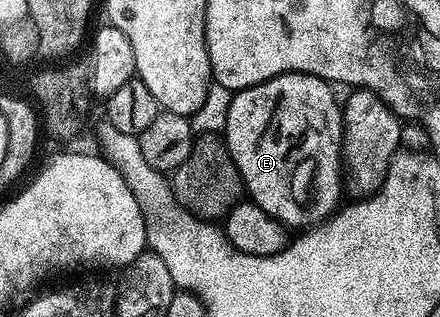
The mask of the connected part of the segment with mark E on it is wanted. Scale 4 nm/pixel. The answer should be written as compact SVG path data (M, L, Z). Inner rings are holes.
M284 72L233 93L223 139L239 170L244 191L248 199L267 210L271 218L289 230L308 230L330 219L342 203L345 121L342 101L339 96L337 100L333 91L334 85L318 76L306 72Z

